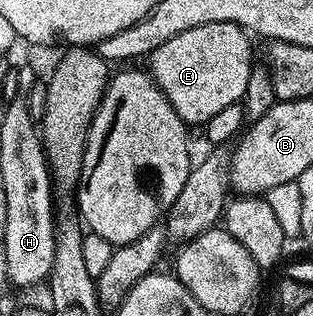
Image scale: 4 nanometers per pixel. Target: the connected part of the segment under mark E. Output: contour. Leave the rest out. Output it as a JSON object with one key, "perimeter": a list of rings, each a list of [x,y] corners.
{"perimeter":[[[234,23],[195,25],[195,29],[186,29],[179,37],[171,37],[171,41],[159,45],[159,49],[148,56],[148,70],[186,125],[207,124],[215,113],[227,109],[227,105],[241,102],[249,74],[255,69],[248,38],[250,36]]]}

